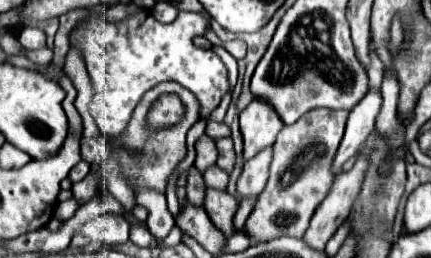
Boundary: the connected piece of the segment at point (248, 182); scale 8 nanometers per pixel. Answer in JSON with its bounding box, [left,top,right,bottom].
[236,148,272,202]

